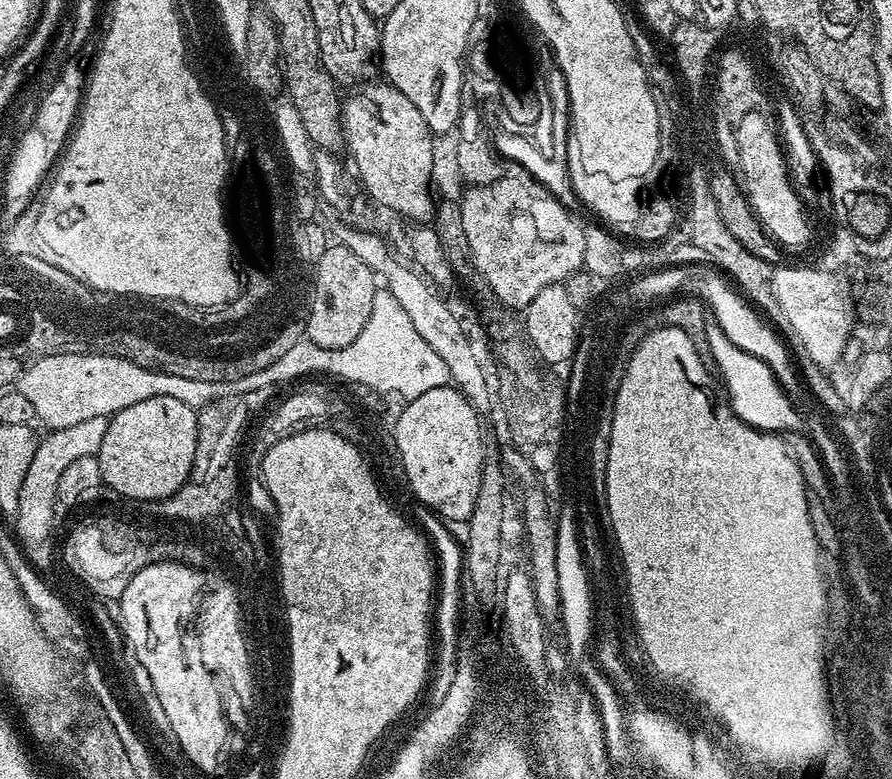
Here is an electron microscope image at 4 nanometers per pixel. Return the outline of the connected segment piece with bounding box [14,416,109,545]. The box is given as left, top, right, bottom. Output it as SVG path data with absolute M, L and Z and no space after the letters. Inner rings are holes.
M109 417L90 418L79 422L76 426L49 431L48 437L41 439L36 446L34 458L30 458L30 470L26 470L26 478L22 482L22 490L18 494L18 510L14 513L16 520L15 535L21 545L36 544L36 540L46 543L50 540L52 523L56 520L58 503L56 491L58 478L70 463L87 455L95 456L102 446L102 438L106 438L106 426ZM20 535L20 536L19 536Z

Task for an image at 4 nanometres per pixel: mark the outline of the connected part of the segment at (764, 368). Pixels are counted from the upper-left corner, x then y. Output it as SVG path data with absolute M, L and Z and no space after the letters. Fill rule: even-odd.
M713 318L705 319L702 331L704 331L704 340L708 343L709 353L707 352L707 355L710 360L710 355L712 355L711 363L722 381L722 388L727 393L728 403L731 404L736 414L742 414L742 420L762 432L805 431L804 418L794 410L790 399L783 392L782 386L775 380L775 376L766 362L760 361L753 354L748 354L746 350L739 349L733 342L730 342L723 332L722 326ZM735 388L740 388L740 392L732 392Z

